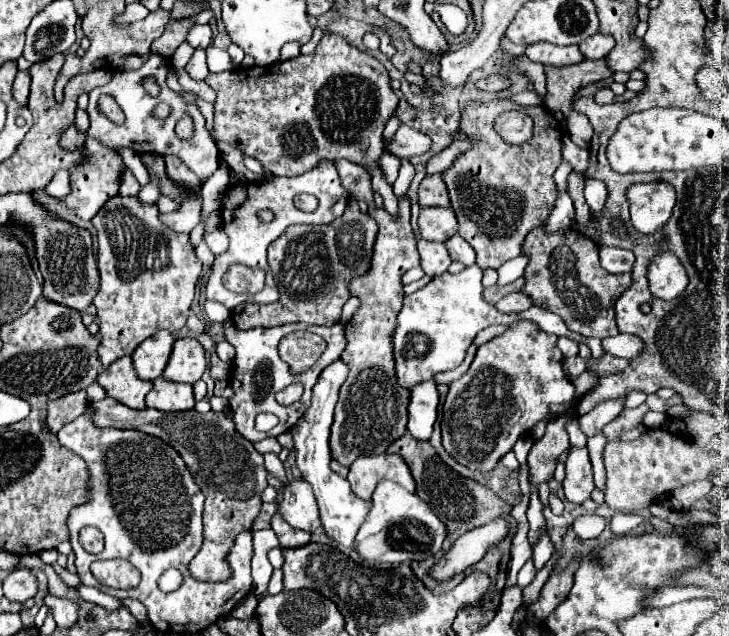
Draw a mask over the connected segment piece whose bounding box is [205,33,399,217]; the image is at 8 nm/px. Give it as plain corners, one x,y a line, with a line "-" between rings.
325,33
311,55
297,55
289,61
277,61
271,67
209,73
205,81
217,91
213,123
213,137
217,141
225,141
241,149
245,155
255,157
265,171
283,177
303,175
323,159
347,159
369,173
373,191
385,201
383,209
393,217
399,215
393,189
379,167
379,157
383,155
383,129
395,113
399,99
389,87
387,69
375,57
353,47
337,33

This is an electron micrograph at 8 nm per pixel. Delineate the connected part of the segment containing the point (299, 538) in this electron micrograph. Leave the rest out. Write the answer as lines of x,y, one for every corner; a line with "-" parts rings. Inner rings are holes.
279,509
275,511
273,519
271,519
271,529
275,531
275,535
279,537
281,547
301,547
305,543
309,543
309,533
307,531
297,531
293,529
279,513

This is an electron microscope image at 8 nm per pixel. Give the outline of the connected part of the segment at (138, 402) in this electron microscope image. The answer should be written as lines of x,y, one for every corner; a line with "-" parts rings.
131,357
117,359
107,369
103,369
97,377
97,383
105,389
107,397
117,399
131,409
145,409
145,395
153,387
151,381
143,381
135,375

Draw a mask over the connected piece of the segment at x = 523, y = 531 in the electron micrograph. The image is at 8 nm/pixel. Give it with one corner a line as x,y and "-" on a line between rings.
528,465
519,467
519,485
522,493
521,503
515,505
513,509
513,519
517,519
517,533
513,537
513,545
511,545
511,561
509,561
509,569
507,569
507,581
505,581
505,589
517,585
517,573
519,569
525,565
525,561
531,557
531,547
527,543
527,517
525,511
529,507
530,484
528,481

